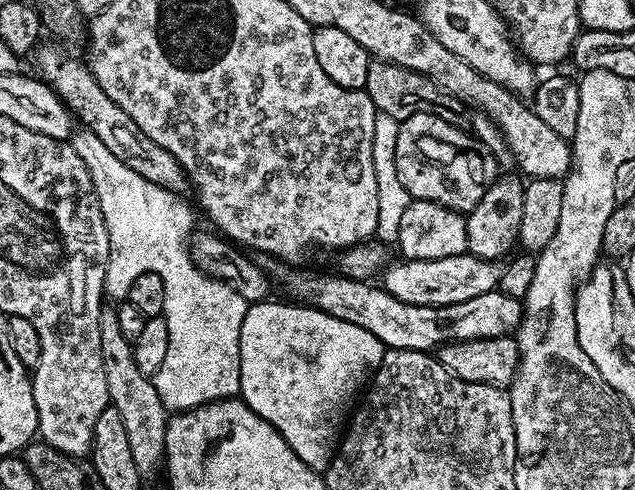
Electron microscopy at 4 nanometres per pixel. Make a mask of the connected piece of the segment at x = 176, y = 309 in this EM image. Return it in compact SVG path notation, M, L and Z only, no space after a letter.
M79 130L71 139L72 148L82 158L90 173L102 209L103 223L106 225L110 253L108 254L106 277L104 278L105 296L116 303L123 302L135 278L144 273L157 273L165 286L165 304L162 318L166 321L169 348L165 360L153 377L155 388L165 408L172 413L189 411L204 403L218 399L235 398L241 387L241 327L249 304L234 288L220 279L211 278L198 270L189 257L187 242L195 230L194 215L191 207L177 192L166 190L152 181L147 181L130 169L124 162L106 148L92 131Z

